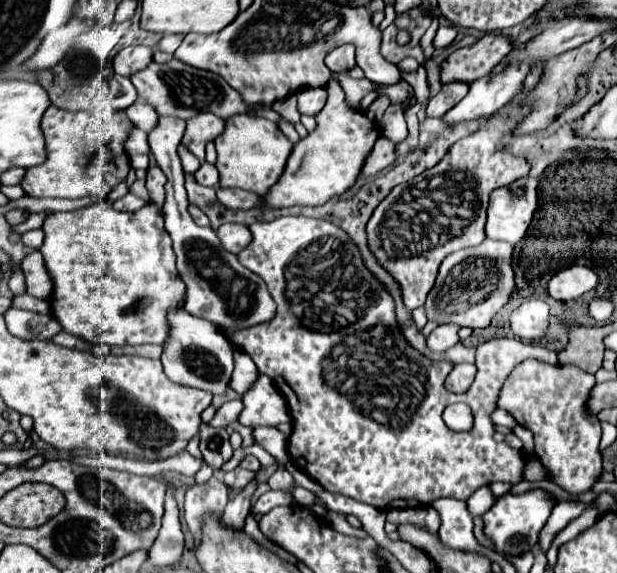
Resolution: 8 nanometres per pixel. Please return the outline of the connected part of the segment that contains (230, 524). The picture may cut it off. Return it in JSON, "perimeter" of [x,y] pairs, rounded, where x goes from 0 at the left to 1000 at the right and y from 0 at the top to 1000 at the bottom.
{"perimeter":[[[410,838],[407,845],[400,845],[400,848],[394,852],[394,859],[391,859],[381,873],[374,873],[374,876],[368,880],[368,887],[365,887],[365,894],[361,894],[361,904],[358,904],[368,921],[374,921],[374,925],[394,925],[397,904],[400,904],[400,897],[404,897],[404,883],[407,883],[404,869],[407,869],[413,848],[417,848],[417,841]]]}

